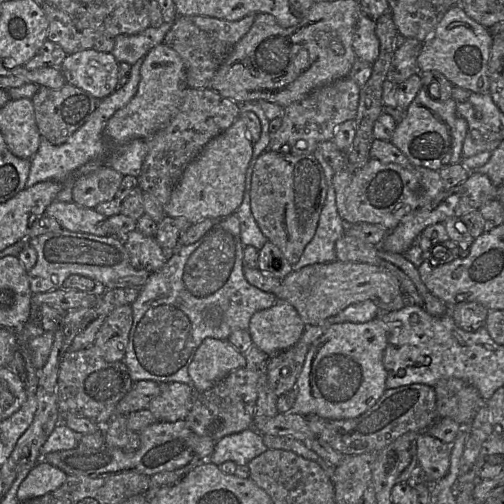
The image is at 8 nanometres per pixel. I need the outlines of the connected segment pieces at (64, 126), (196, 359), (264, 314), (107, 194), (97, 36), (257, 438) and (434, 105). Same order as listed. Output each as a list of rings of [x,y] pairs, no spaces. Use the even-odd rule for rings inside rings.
[[[68,83],[60,89],[41,86],[31,101],[41,137],[56,146],[66,143],[72,134],[90,118],[99,104],[99,100],[90,93]]]
[[[207,337],[197,348],[189,364],[188,372],[193,387],[203,392],[221,381],[232,371],[244,368],[244,354],[227,340]]]
[[[277,299],[270,308],[253,314],[248,332],[253,345],[272,356],[295,345],[304,327],[295,308],[287,301]]]
[[[103,165],[74,181],[72,201],[80,206],[95,208],[116,197],[123,177],[109,165]]]
[[[47,2],[42,7],[49,22],[48,39],[61,46],[67,55],[88,49],[111,53],[114,49],[115,39],[95,31],[79,30],[66,12]]]
[[[253,427],[224,436],[217,441],[213,453],[206,461],[218,466],[225,461],[233,461],[237,465],[247,465],[253,458],[268,449],[262,436]]]
[[[420,88],[404,110],[404,117],[396,124],[389,142],[399,149],[415,168],[439,171],[460,163],[468,125],[467,121],[457,113],[456,105],[457,102],[452,98],[445,101],[432,100]]]

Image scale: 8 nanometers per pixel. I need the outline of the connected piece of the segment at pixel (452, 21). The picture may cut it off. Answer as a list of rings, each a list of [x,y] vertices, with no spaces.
[[[459,4],[445,10],[429,38],[422,42],[416,60],[418,72],[437,71],[453,86],[471,93],[488,93],[488,60],[493,41],[489,29],[469,18]]]

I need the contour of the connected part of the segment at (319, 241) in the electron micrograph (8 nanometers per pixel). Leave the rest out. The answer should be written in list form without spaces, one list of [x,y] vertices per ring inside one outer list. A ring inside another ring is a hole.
[[[319,162],[325,174],[328,192],[321,211],[315,234],[306,245],[298,262],[293,264],[292,271],[305,266],[331,263],[336,261],[335,244],[344,235],[347,226],[338,214],[336,195],[333,188],[333,170],[324,162]]]

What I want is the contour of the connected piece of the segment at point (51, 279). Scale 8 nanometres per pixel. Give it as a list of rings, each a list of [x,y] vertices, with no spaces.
[[[61,229],[29,240],[37,252],[37,262],[27,272],[33,294],[63,288],[64,280],[70,275],[82,275],[94,280],[99,288],[115,289],[135,287],[140,289],[150,276],[150,272],[135,269],[123,240],[113,236],[97,236],[83,232]]]

